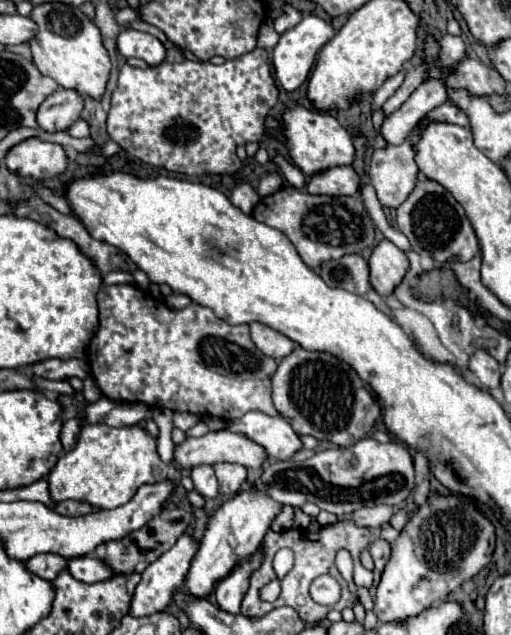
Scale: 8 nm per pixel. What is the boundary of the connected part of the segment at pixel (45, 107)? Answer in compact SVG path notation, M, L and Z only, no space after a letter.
M57 89L37 109L37 125L43 131L67 131L79 119L83 99L73 89Z

